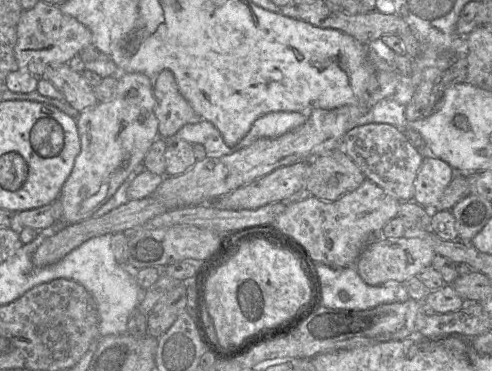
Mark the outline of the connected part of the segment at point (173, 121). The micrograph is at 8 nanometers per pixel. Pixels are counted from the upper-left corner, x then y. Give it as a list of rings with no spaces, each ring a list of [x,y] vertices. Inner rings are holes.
[[[163,70],[154,78],[153,94],[161,138],[167,140],[184,125],[203,120],[179,92],[174,74],[170,70]]]

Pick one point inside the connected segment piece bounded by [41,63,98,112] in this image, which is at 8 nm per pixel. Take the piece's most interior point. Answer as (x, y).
(77, 92)

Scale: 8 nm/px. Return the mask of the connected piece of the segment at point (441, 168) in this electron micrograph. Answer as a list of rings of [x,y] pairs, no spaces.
[[[428,156],[423,159],[414,183],[413,200],[427,210],[431,210],[431,217],[436,212],[434,208],[453,180],[455,173],[449,164],[439,158]]]

